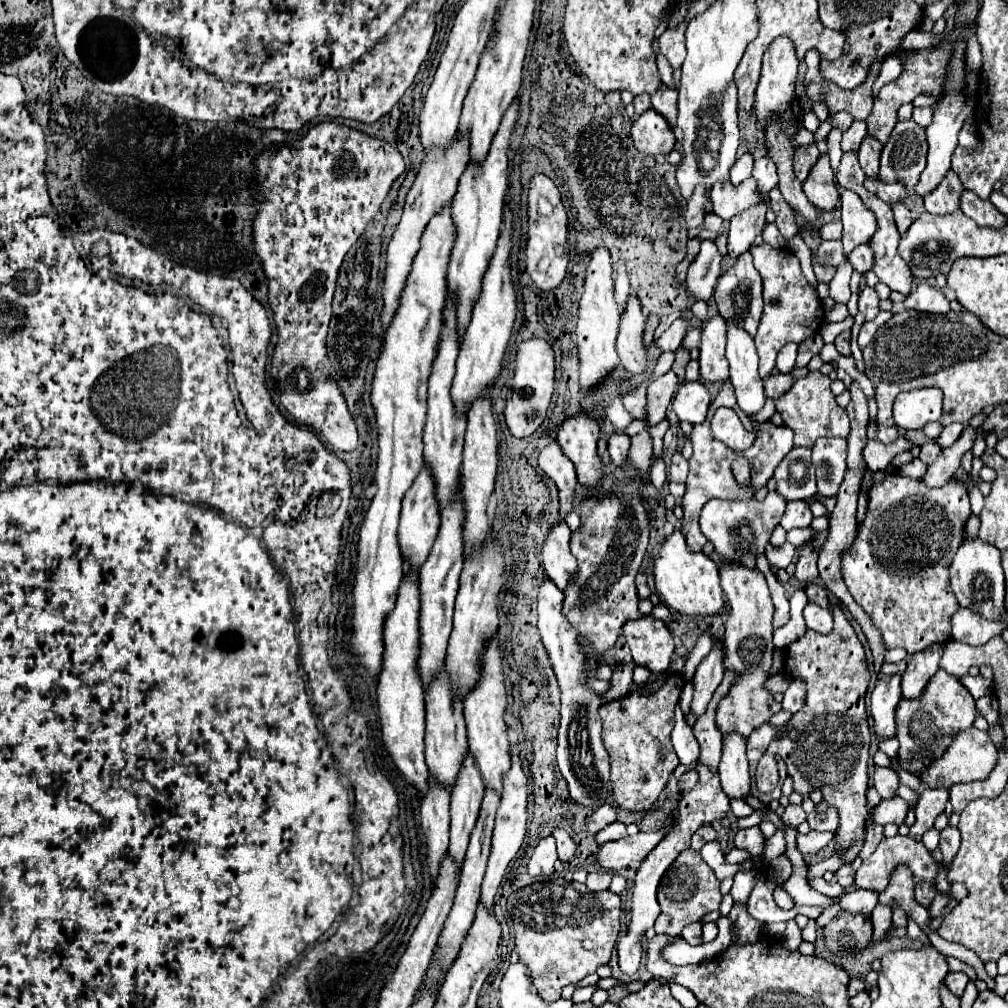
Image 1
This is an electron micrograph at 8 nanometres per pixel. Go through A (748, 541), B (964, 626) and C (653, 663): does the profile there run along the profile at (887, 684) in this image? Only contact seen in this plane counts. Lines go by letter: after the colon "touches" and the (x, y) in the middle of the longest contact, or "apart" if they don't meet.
A: apart
B: apart
C: apart

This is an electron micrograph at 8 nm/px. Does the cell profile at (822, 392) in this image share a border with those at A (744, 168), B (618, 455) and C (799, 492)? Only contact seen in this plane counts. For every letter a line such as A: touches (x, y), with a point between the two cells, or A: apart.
A: apart
B: apart
C: touches (802, 447)

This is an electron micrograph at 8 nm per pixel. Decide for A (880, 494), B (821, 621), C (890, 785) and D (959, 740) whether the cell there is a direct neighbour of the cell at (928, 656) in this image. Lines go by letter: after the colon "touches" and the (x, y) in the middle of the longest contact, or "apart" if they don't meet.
A: touches (928, 646)
B: apart
C: apart
D: apart

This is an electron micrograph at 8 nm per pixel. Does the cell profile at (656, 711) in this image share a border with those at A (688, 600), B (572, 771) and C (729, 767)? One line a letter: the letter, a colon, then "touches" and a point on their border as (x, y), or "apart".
A: apart
B: touches (605, 748)
C: apart

